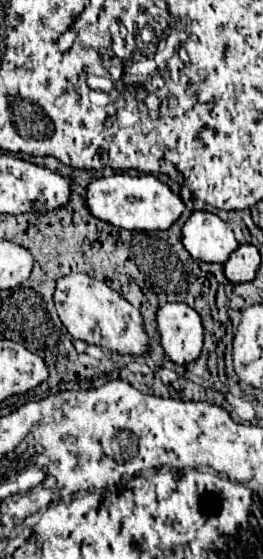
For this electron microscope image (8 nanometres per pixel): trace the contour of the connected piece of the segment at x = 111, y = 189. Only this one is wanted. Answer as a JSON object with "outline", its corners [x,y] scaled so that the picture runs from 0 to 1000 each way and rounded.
{"outline":[[[437,309],[422,317],[384,317],[338,327],[323,345],[323,367],[354,388],[422,399],[460,410],[529,410],[529,413],[597,413],[643,410],[658,395],[681,392],[703,367],[681,349],[650,345],[635,331],[620,331],[582,313],[490,317],[468,309]]]}

